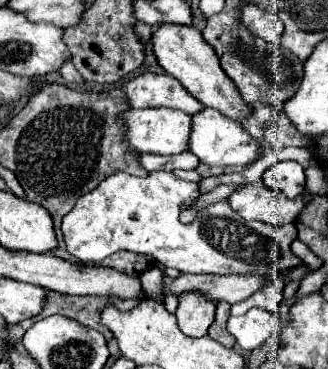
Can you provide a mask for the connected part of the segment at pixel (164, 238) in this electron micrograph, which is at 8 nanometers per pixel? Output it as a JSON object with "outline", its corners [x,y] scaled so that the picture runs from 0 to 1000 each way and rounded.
{"outline":[[[354,466],[311,488],[280,520],[244,531],[226,564],[195,585],[195,656],[207,683],[256,710],[305,710],[348,683],[390,678],[451,688],[476,699],[476,710],[561,743],[793,743],[817,753],[811,780],[793,780],[744,818],[713,824],[701,851],[726,856],[774,829],[848,846],[866,743],[890,732],[902,710],[921,710],[884,672],[902,645],[902,612],[750,602],[695,558],[695,542],[634,553],[579,607],[555,607],[543,596],[549,575],[579,569],[604,537],[610,499],[555,488],[530,466],[463,466],[445,482]]]}

